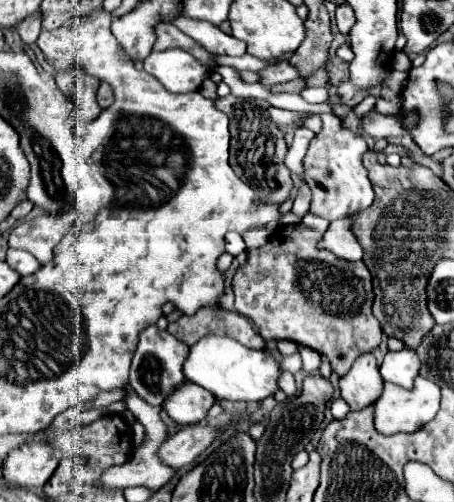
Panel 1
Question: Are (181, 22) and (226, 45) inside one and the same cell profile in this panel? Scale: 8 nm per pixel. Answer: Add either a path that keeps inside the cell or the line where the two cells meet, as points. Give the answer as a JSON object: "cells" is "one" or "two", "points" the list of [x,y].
{"cells":"one","points":[[205,34]]}

